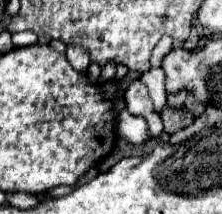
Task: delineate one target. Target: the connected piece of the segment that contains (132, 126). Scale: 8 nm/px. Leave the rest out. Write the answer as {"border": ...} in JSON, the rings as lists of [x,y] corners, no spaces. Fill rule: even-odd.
{"border":[[[123,111],[123,119],[119,117],[115,123],[117,123],[115,125],[117,139],[129,141],[133,145],[139,145],[149,137],[149,131],[147,131],[147,125],[145,125],[143,117],[135,117],[135,115]]]}

